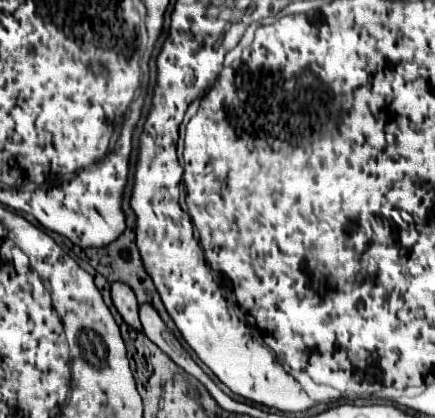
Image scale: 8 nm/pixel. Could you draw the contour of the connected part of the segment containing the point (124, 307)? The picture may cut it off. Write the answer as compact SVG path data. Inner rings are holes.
M112 283L112 303L114 307L118 309L118 313L122 315L122 319L134 327L134 329L142 329L140 325L140 319L138 319L138 301L136 301L136 295L134 291L126 285L126 283Z

